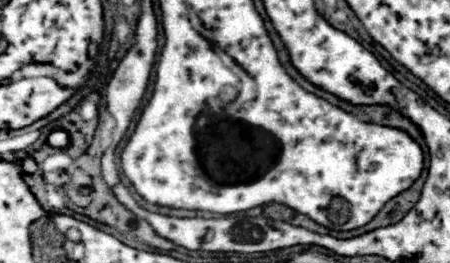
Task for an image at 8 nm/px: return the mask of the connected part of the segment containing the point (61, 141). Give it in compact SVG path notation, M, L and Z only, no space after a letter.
M57 128L47 136L47 143L53 148L67 148L69 146L69 132L63 128Z

